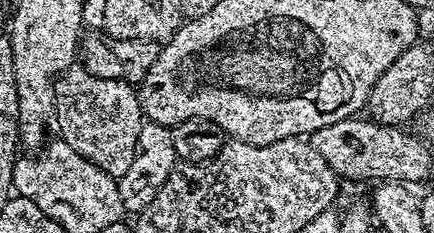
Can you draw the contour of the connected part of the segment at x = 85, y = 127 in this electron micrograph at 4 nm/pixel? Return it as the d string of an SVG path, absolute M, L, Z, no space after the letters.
M100 79L94 81L94 93L86 93L86 97L55 97L54 121L58 127L61 140L72 147L84 159L96 163L100 171L104 171L112 178L119 178L132 167L132 159L136 155L136 143L144 124L142 105L138 101L138 89L131 82L116 79Z

